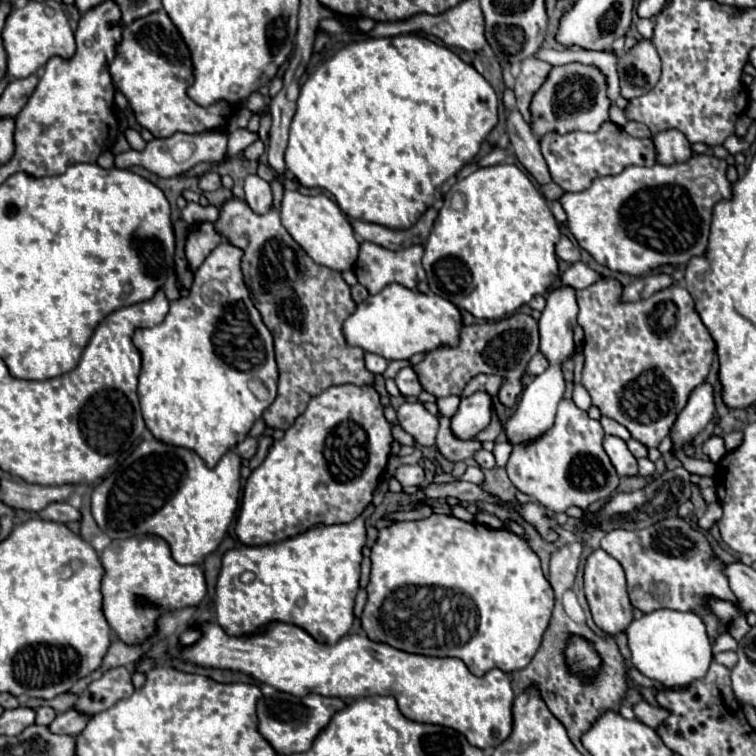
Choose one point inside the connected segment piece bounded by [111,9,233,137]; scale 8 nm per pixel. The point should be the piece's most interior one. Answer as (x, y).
(152, 69)

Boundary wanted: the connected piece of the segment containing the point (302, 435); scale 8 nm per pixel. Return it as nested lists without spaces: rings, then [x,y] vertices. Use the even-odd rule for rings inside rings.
[[[339,385],[325,389],[311,399],[307,409],[295,419],[285,435],[279,441],[273,441],[265,461],[249,475],[235,523],[235,535],[243,545],[257,547],[285,541],[315,525],[351,523],[363,513],[367,503],[371,503],[379,477],[387,467],[391,443],[391,427],[383,415],[379,393],[373,387]]]

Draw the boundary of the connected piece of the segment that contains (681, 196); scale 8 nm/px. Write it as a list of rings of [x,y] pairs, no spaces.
[[[693,155],[689,161],[669,167],[629,165],[619,175],[593,179],[593,183],[583,191],[565,191],[561,195],[561,205],[567,213],[569,231],[599,265],[607,265],[611,271],[637,277],[659,265],[687,263],[691,257],[703,253],[703,245],[707,245],[707,233],[711,225],[711,209],[715,201],[731,197],[731,183],[725,177],[725,169],[727,163],[723,159],[715,159],[713,155]]]

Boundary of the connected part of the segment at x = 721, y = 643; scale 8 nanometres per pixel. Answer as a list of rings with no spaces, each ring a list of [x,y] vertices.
[[[723,633],[723,637],[717,637],[715,643],[713,643],[713,653],[719,653],[719,651],[735,651],[735,649],[737,649],[737,641],[729,633]]]

